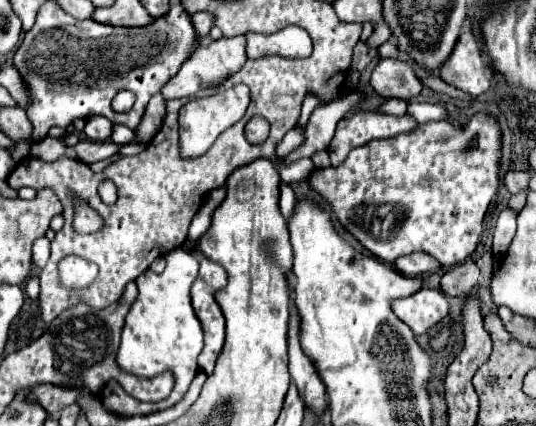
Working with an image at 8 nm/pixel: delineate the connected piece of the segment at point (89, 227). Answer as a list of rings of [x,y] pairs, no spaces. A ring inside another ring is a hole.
[[[84,203],[76,205],[76,219],[74,219],[74,229],[80,233],[94,233],[102,227],[102,217],[98,217],[98,213],[94,213],[94,209],[90,209]]]

